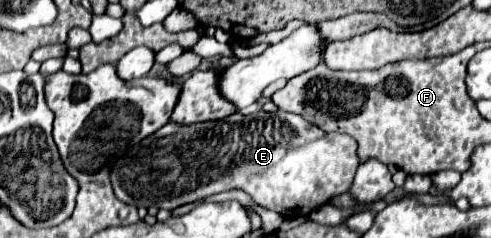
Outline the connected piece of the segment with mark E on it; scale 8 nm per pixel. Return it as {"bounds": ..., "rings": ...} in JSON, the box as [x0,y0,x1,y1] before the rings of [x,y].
{"bounds":[111,111,359,217],"rings":[[[261,111],[261,123],[257,119],[257,115],[241,115],[241,113],[233,113],[221,121],[207,121],[207,123],[193,123],[193,125],[181,125],[181,123],[167,123],[165,127],[161,127],[157,133],[145,137],[139,145],[131,147],[127,151],[125,157],[117,159],[111,167],[111,187],[113,187],[113,193],[117,195],[117,199],[121,199],[123,203],[129,203],[129,205],[137,205],[137,207],[149,207],[149,205],[155,205],[159,209],[175,209],[179,205],[185,205],[185,203],[195,203],[207,195],[213,195],[213,193],[221,193],[221,191],[231,191],[231,189],[239,189],[239,191],[245,191],[259,207],[263,209],[269,209],[269,211],[275,211],[283,217],[293,217],[293,215],[309,215],[313,209],[321,207],[323,203],[327,203],[331,197],[335,195],[341,195],[341,193],[347,193],[351,183],[353,183],[353,177],[355,177],[355,171],[357,171],[357,165],[359,165],[359,159],[357,159],[357,141],[353,141],[349,135],[341,135],[341,133],[325,133],[321,131],[319,127],[311,125],[309,121],[305,121],[301,115],[295,115],[295,113],[283,113],[283,111],[275,111],[273,117],[271,113],[265,113]]]}

